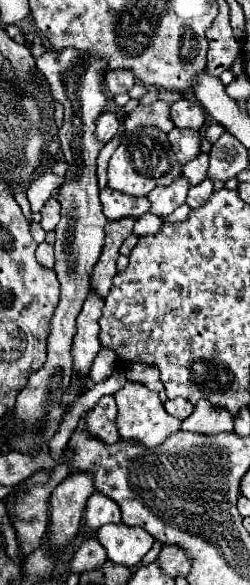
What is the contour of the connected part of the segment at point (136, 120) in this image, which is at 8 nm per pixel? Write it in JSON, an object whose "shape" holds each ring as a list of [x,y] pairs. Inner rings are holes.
{"shape":[[[156,100],[150,106],[136,106],[130,114],[126,114],[124,126],[126,130],[134,130],[138,126],[156,126],[168,134],[174,128],[170,118],[170,104]]]}

